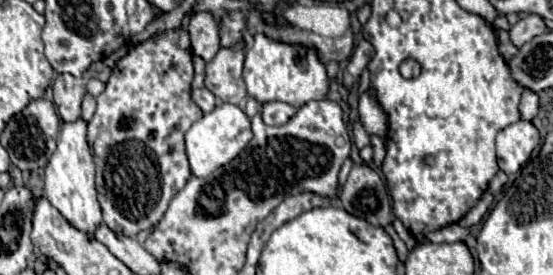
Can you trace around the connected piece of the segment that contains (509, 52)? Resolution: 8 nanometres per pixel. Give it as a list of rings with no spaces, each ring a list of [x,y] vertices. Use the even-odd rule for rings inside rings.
[[[498,33],[498,41],[500,41],[500,53],[504,55],[506,61],[512,61],[518,55],[518,49],[510,43],[508,33]]]

